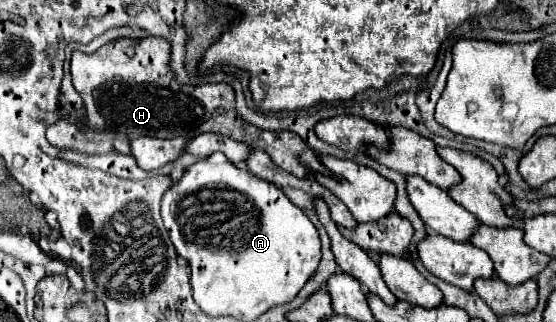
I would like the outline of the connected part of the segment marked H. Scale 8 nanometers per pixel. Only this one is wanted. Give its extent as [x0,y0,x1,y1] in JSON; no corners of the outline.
[72,38,330,178]

